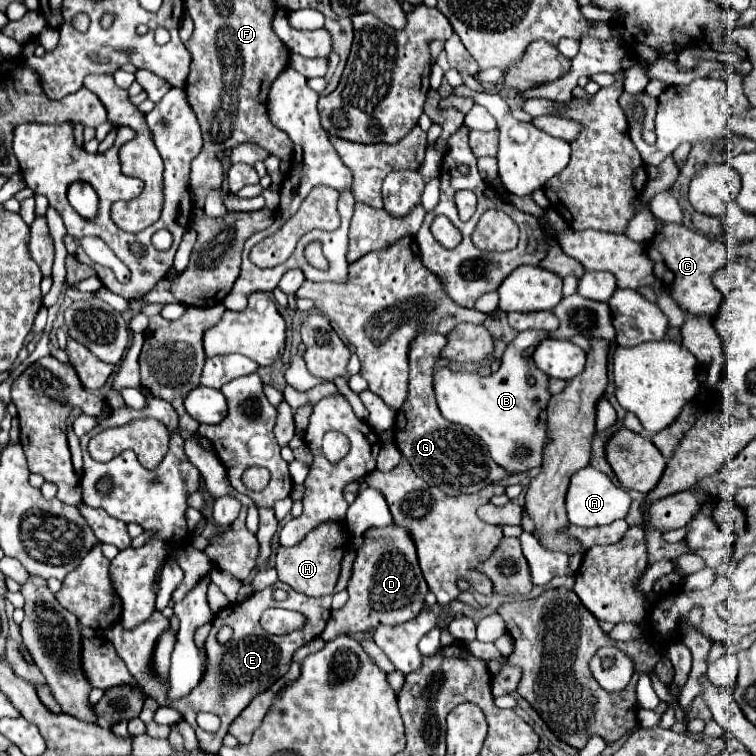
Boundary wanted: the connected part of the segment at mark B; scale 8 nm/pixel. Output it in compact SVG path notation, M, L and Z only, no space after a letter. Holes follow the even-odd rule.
M538 330L518 332L518 336L504 350L500 370L486 378L480 378L480 374L472 372L452 372L450 368L440 368L434 376L434 394L442 416L476 432L490 448L494 462L508 474L522 474L540 466L544 446L550 440L546 408L552 394L548 390L548 378L542 378L542 372L535 366L531 356L524 356L526 348L538 344L544 338L546 332ZM530 376L536 378L536 386L528 386L526 380ZM516 446L528 446L530 456L514 458Z

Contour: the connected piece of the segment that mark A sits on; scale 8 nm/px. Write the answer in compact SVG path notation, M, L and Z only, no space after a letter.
M586 466L572 476L570 488L566 494L568 520L570 524L576 524L576 526L606 526L606 524L612 524L614 520L624 520L630 510L630 504L632 504L632 498L628 496L628 492L618 488L604 472L592 466Z

